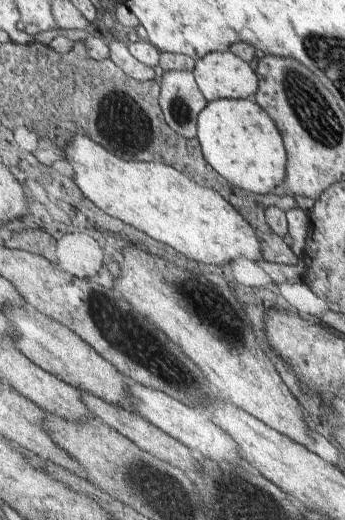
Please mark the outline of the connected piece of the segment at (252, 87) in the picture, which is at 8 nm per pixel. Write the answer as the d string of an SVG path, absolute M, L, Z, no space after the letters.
M231 50L208 53L196 63L193 71L209 102L253 99L261 84L249 62Z

